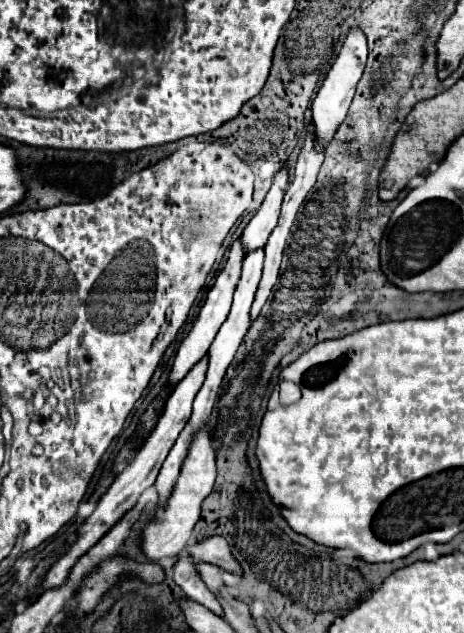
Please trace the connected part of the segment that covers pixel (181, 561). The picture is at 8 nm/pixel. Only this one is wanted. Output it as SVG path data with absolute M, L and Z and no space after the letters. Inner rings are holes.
M189 555L177 557L177 561L175 561L175 565L173 565L173 579L175 579L175 583L183 589L183 593L185 593L189 599L193 599L193 601L205 605L209 611L213 611L215 615L223 617L223 609L221 609L219 601L217 601L215 595L203 585L201 577L195 573L195 561L193 561L193 557L189 557Z

